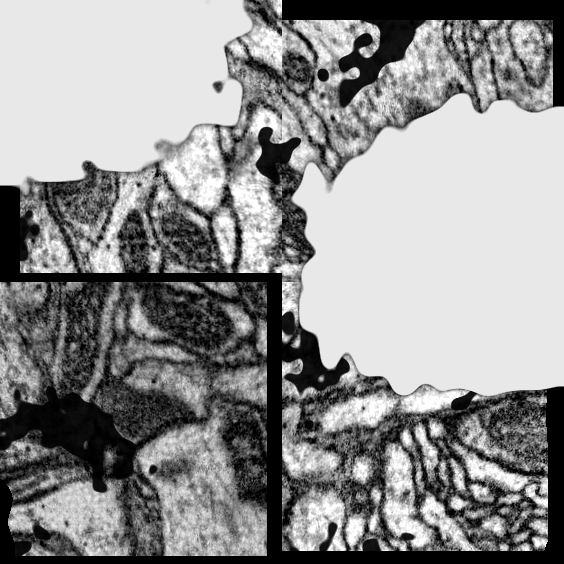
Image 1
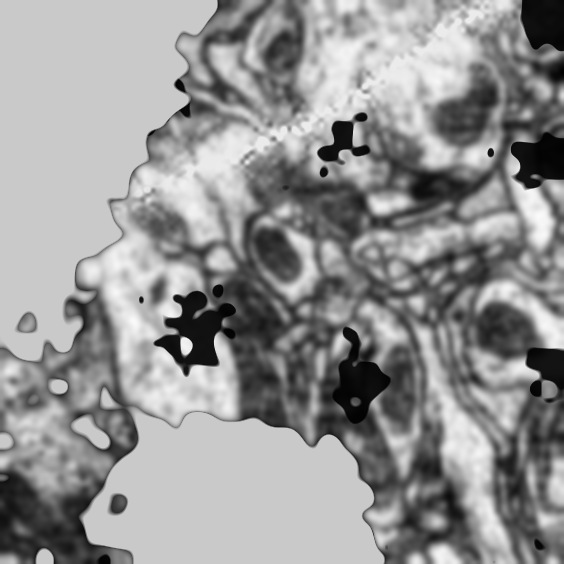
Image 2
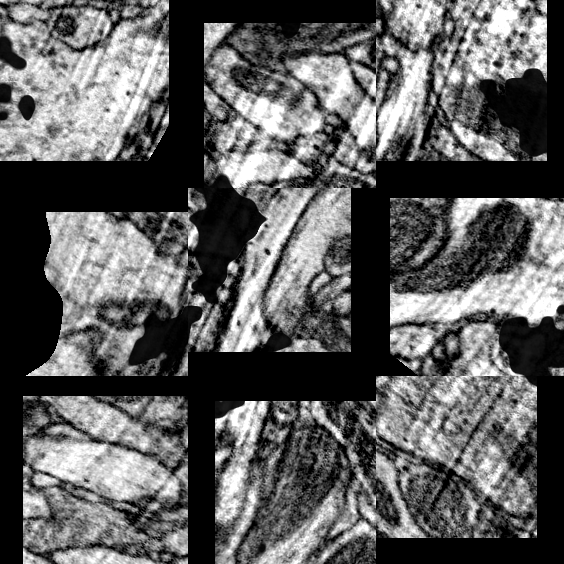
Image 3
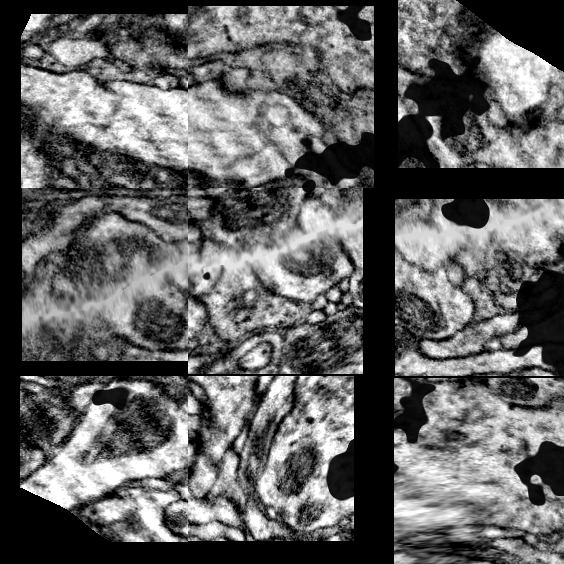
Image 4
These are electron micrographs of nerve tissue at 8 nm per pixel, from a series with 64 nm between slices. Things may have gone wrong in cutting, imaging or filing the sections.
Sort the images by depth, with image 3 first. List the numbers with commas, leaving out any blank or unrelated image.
3, 1, 4, 2

